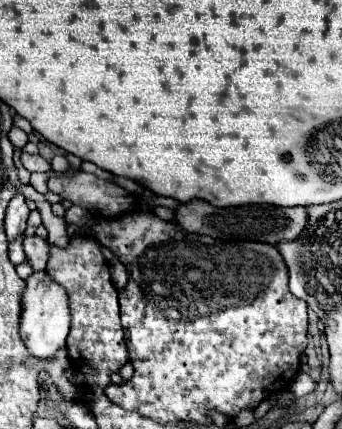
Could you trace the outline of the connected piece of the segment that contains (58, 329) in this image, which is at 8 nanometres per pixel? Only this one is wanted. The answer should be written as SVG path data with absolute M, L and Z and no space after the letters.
M44 271L32 273L26 279L26 291L22 295L22 321L20 335L26 349L38 359L52 359L60 349L66 347L66 337L70 329L70 309L68 297L62 287L58 287Z

